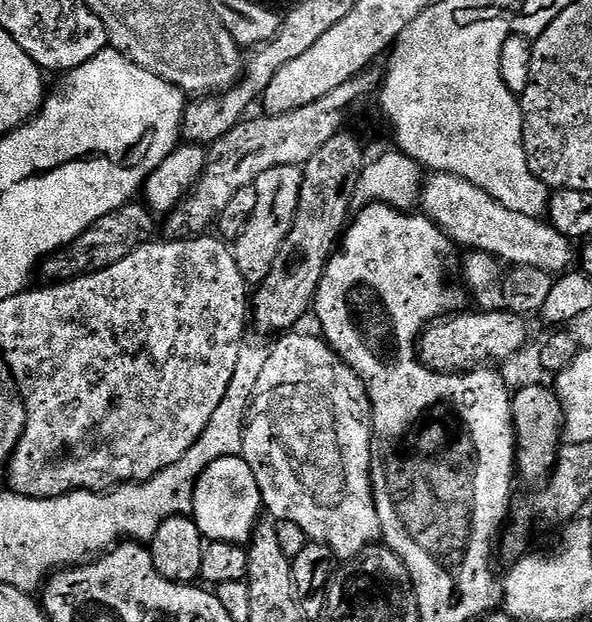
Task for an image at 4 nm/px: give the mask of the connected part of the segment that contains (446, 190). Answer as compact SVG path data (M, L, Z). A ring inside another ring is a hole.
M433 174L423 184L422 207L428 218L434 220L447 233L449 239L459 246L461 243L464 249L485 251L497 260L505 259L508 265L536 266L551 273L564 273L573 266L573 240L558 233L558 229L554 229L551 223L543 218L506 209L506 205L478 189L478 185L458 175Z

